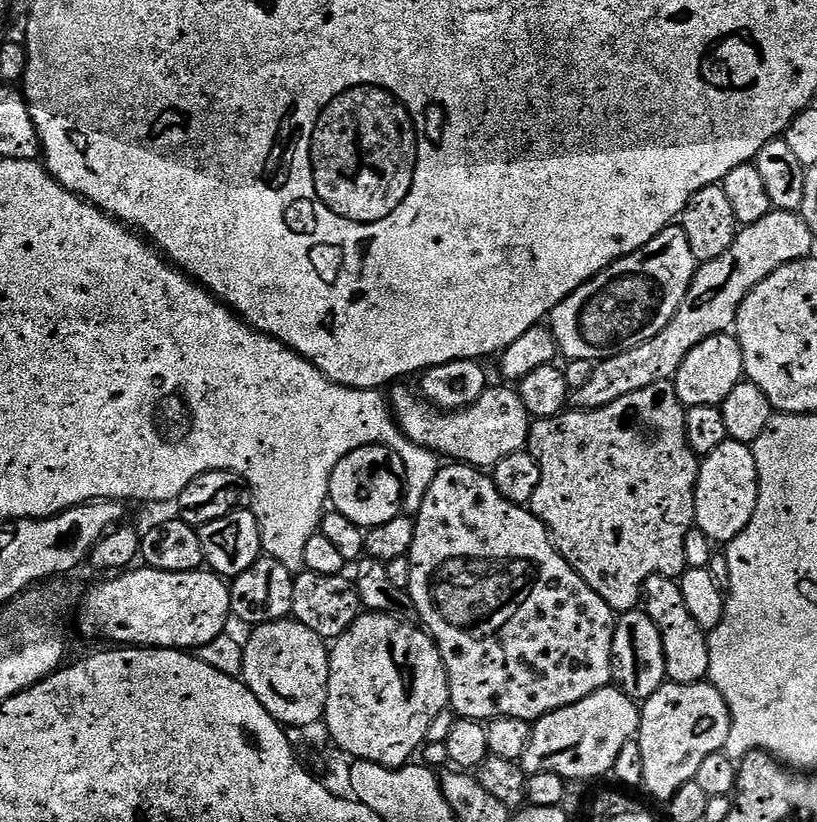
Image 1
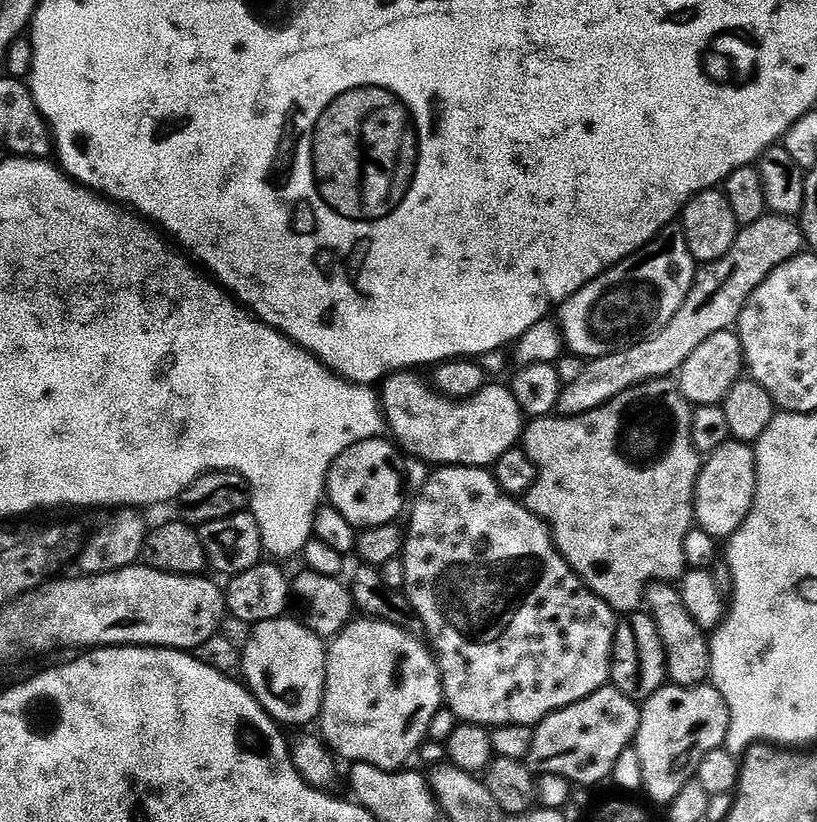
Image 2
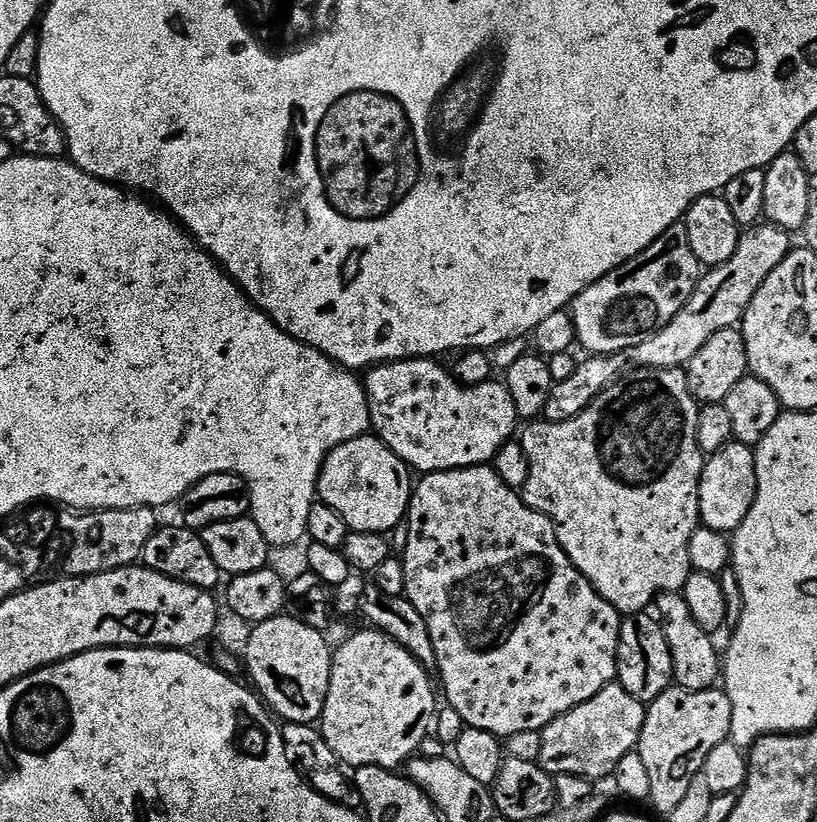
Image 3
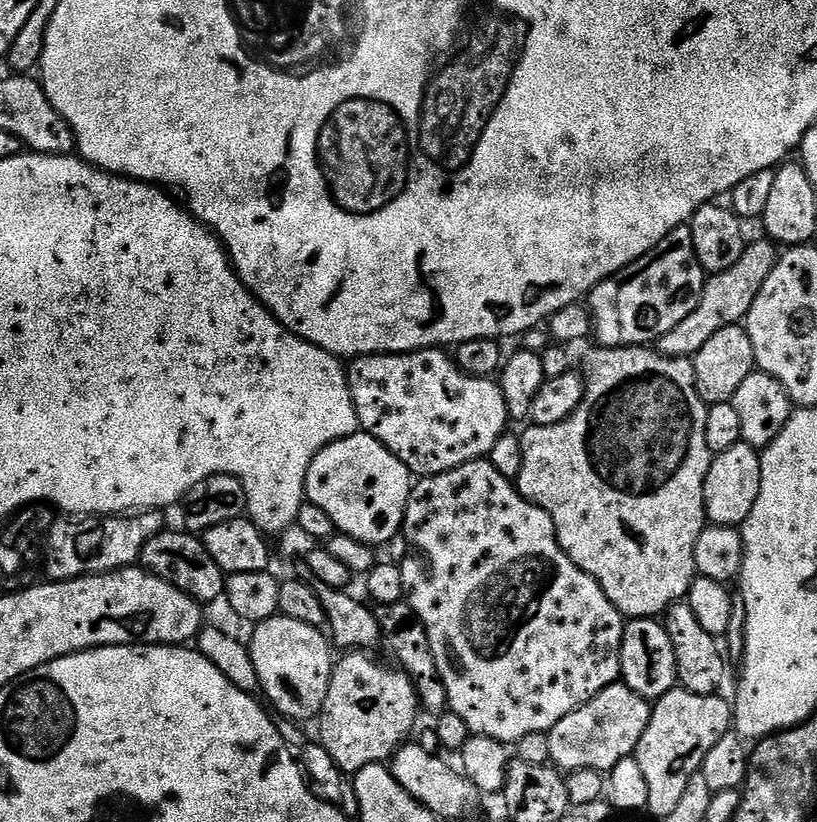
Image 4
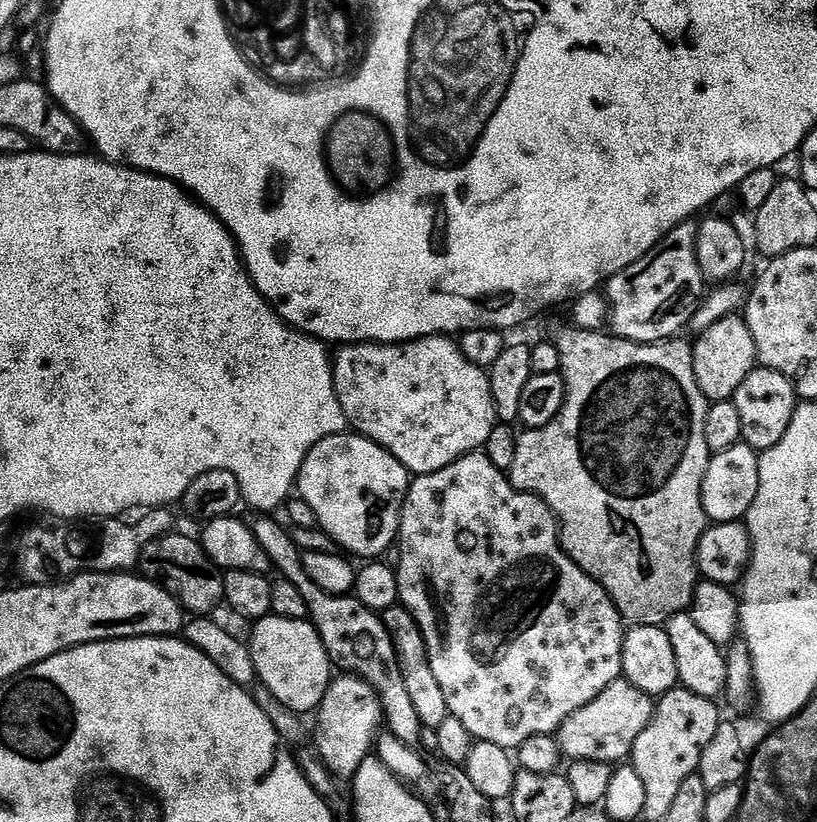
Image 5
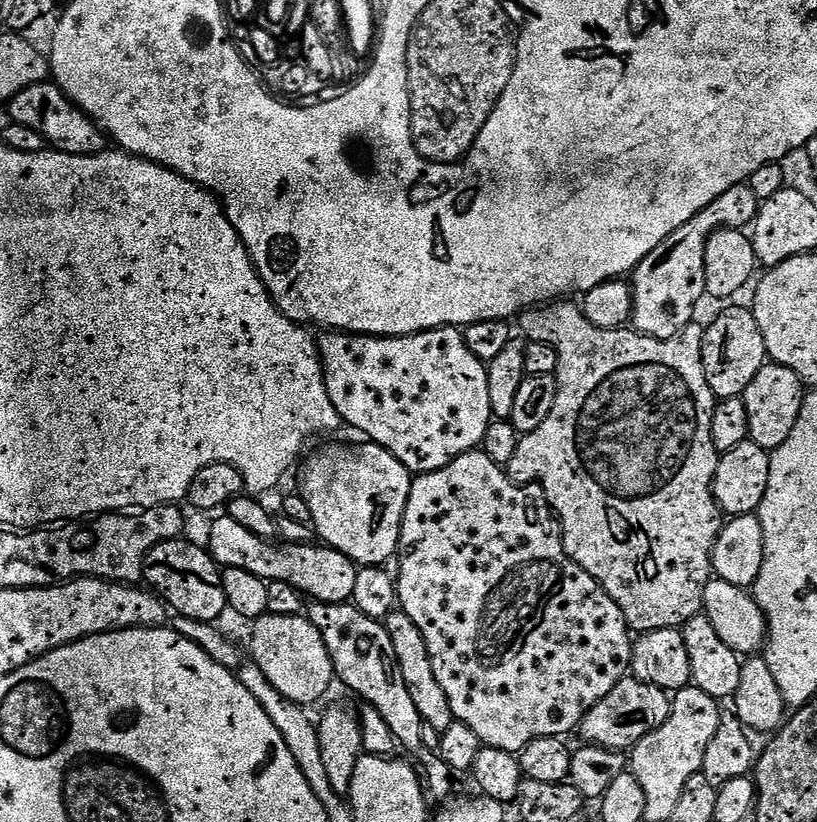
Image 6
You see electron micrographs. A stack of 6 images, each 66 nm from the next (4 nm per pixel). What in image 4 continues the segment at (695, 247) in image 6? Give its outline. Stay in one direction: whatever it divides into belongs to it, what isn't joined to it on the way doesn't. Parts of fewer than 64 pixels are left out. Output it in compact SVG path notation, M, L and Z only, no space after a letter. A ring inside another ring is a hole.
M688 224L678 226L658 242L642 258L606 278L593 288L586 300L594 336L605 348L648 346L678 326L682 318L690 318L700 301L696 291L705 283L706 273L698 262L692 229ZM680 284L693 292L680 292Z

